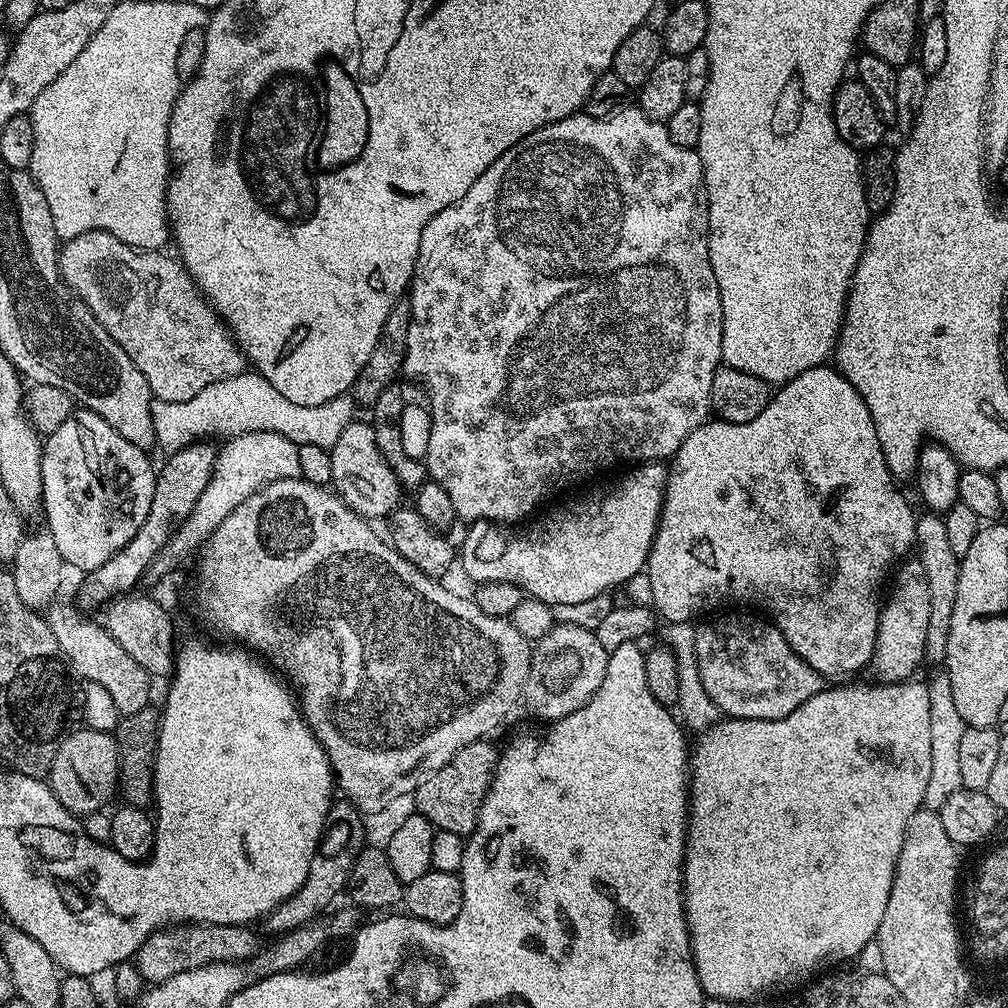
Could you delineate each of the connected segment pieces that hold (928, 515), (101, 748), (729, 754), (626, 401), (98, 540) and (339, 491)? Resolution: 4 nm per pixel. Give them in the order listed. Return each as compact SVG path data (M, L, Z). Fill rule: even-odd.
M921 511L916 518L915 555L926 570L926 586L930 586L930 623L926 626L925 657L933 660L936 666L943 665L946 642L950 634L950 614L954 614L954 598L958 598L958 574L960 573L960 556L954 554L946 538L946 522L938 512Z
M87 726L77 727L68 733L58 754L54 754L52 769L48 771L47 783L51 784L58 802L76 818L99 812L104 803L118 792L120 783L120 747L111 732L99 732Z
M913 678L910 680L899 680L896 684L871 682L872 684L848 684L845 688L825 686L818 694L814 694L814 698L810 698L810 702L802 702L802 706L798 706L798 710L794 710L794 714L786 714L786 718L778 718L777 720L734 720L724 718L695 737L694 747L690 752L688 841L684 847L684 913L688 919L688 933L692 943L692 961L696 967L696 977L702 986L705 997L729 1002L735 1002L735 1000L756 1000L759 996L769 995L768 997L771 997L773 994L780 994L785 990L792 990L797 986L807 985L821 970L831 969L828 968L831 964L840 964L843 960L855 961L859 957L861 950L867 944L875 941L878 926L886 914L886 902L890 898L890 886L894 882L896 863L898 862L898 854L902 850L906 826L910 822L910 818L914 818L916 811L923 805L924 795L926 794L926 781L930 778L930 694L928 693L927 683L921 682L919 684L918 681L919 679Z
M625 106L612 116L589 116L573 114L553 124L534 130L526 138L522 138L502 158L498 158L477 178L474 186L466 190L466 194L458 202L446 206L422 230L422 242L416 259L416 271L412 273L410 291L406 296L412 317L410 330L406 338L406 354L404 355L403 375L417 380L428 395L428 408L432 411L432 425L428 428L428 460L426 472L430 480L442 486L450 498L457 517L464 522L474 520L490 520L501 526L512 526L515 520L524 520L539 504L547 502L551 496L612 468L616 463L639 466L649 462L664 462L675 456L682 442L690 438L694 429L709 419L711 409L711 383L714 382L716 369L721 367L722 342L724 341L724 315L722 314L722 298L718 294L718 282L714 278L714 270L708 257L708 195L706 182L702 174L702 162L695 148L678 146L674 138L670 138L667 127L659 120L646 118L646 114L636 106Z
M87 410L74 411L72 416L66 418L56 430L46 436L42 444L42 488L44 490L42 516L48 519L46 531L54 538L54 546L58 546L58 554L64 559L65 565L72 567L73 564L74 567L81 568L81 573L84 574L93 572L98 566L102 566L102 562L114 558L114 554L118 554L118 550L122 550L122 546L126 546L126 542L130 542L130 538L138 534L138 526L146 522L146 514L150 514L150 502L154 498L156 472L154 464L152 468L151 462L148 461L148 456L149 453L145 449L126 442L126 438L122 438L122 434L118 434L118 430L111 428L101 416Z
M371 423L348 424L330 451L332 453L331 487L344 504L369 522L376 522L379 516L391 517L401 503L402 489L394 470L390 470L386 458L382 458L382 450L378 450L378 442Z

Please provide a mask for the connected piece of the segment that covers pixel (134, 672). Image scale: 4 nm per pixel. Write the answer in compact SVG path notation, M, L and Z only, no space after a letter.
M53 603L47 609L46 619L54 638L58 638L58 646L77 677L89 684L103 686L110 698L114 698L114 706L118 706L121 717L138 714L138 710L149 707L151 700L148 699L152 696L153 681L148 672L142 670L142 666L138 666L138 662L134 662L134 658L130 658L130 654L126 654L126 650L122 650L118 642L114 642L107 628L99 623L84 624L75 603L60 603Z

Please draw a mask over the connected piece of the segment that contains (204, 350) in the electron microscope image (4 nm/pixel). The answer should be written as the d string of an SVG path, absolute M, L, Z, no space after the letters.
M109 232L82 234L78 239L71 241L70 248L72 248L72 272L65 271L64 280L68 287L76 293L76 297L91 310L94 318L98 318L98 322L106 330L106 334L110 334L110 338L114 338L114 342L118 342L118 346L122 346L122 350L126 350L126 354L130 354L130 362L134 362L134 366L138 366L138 370L142 370L142 378L146 378L146 382L150 382L150 390L155 399L166 402L186 402L190 398L194 398L194 394L198 394L198 390L206 390L206 386L210 386L210 382L222 382L222 378L234 378L246 371L244 351L237 344L236 337L224 323L221 313L209 304L204 293L193 282L192 275L186 271L179 259L171 260L170 257L163 256L165 253L160 250L135 248L114 238L114 234Z

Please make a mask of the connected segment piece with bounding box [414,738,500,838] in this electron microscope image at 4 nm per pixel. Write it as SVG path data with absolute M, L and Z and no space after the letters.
M485 738L476 740L470 746L462 746L450 763L417 786L414 793L415 811L426 817L436 830L450 830L450 834L467 838L476 829L480 807L492 785L492 776L500 760L500 752L492 742Z

